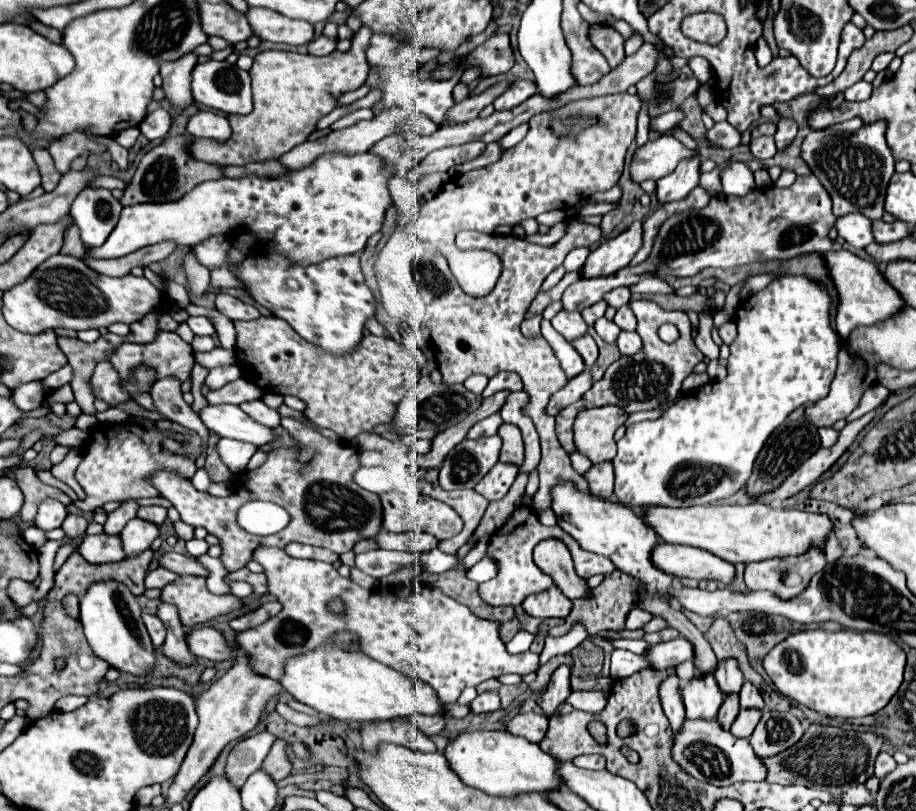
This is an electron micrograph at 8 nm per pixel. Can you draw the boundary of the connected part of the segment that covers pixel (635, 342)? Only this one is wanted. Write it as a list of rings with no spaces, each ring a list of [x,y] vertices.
[[[626,330],[620,332],[616,344],[618,344],[618,348],[620,348],[620,352],[622,352],[624,356],[632,356],[632,354],[636,354],[636,352],[642,348],[640,336],[638,336],[636,332],[626,332]]]

